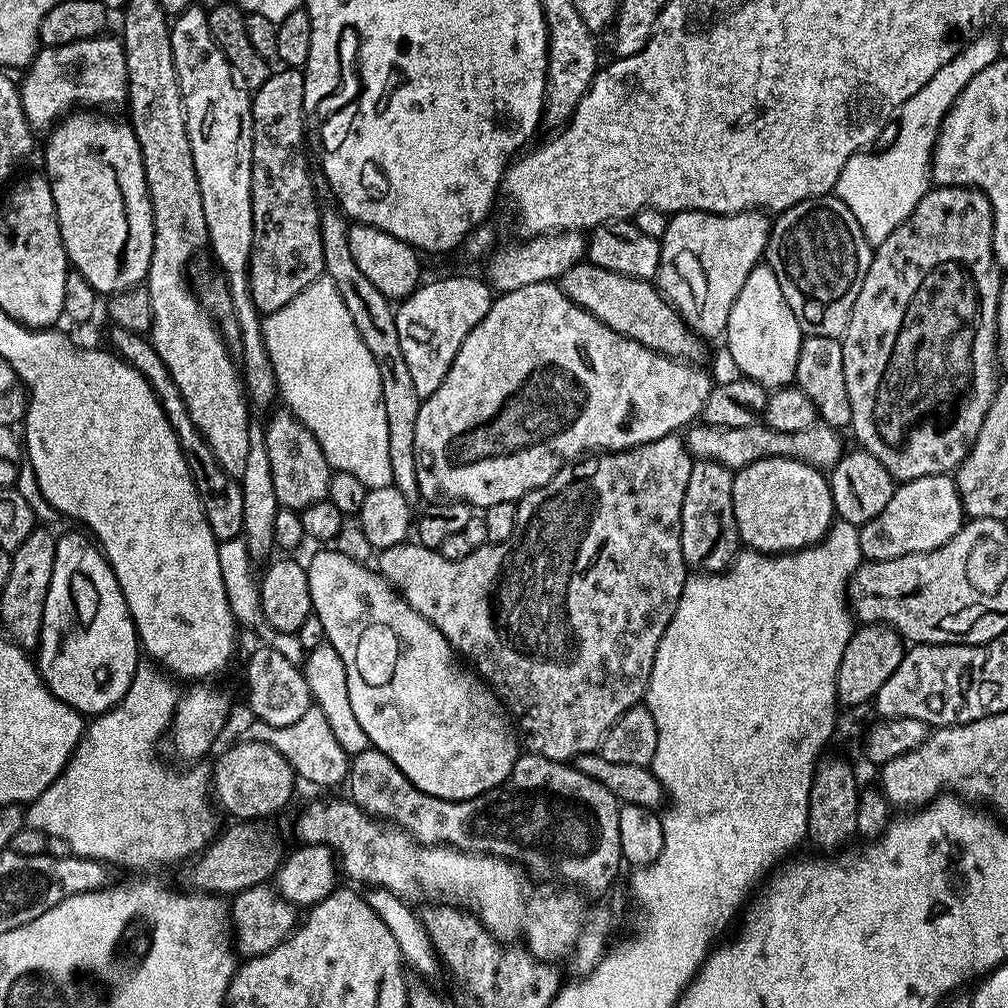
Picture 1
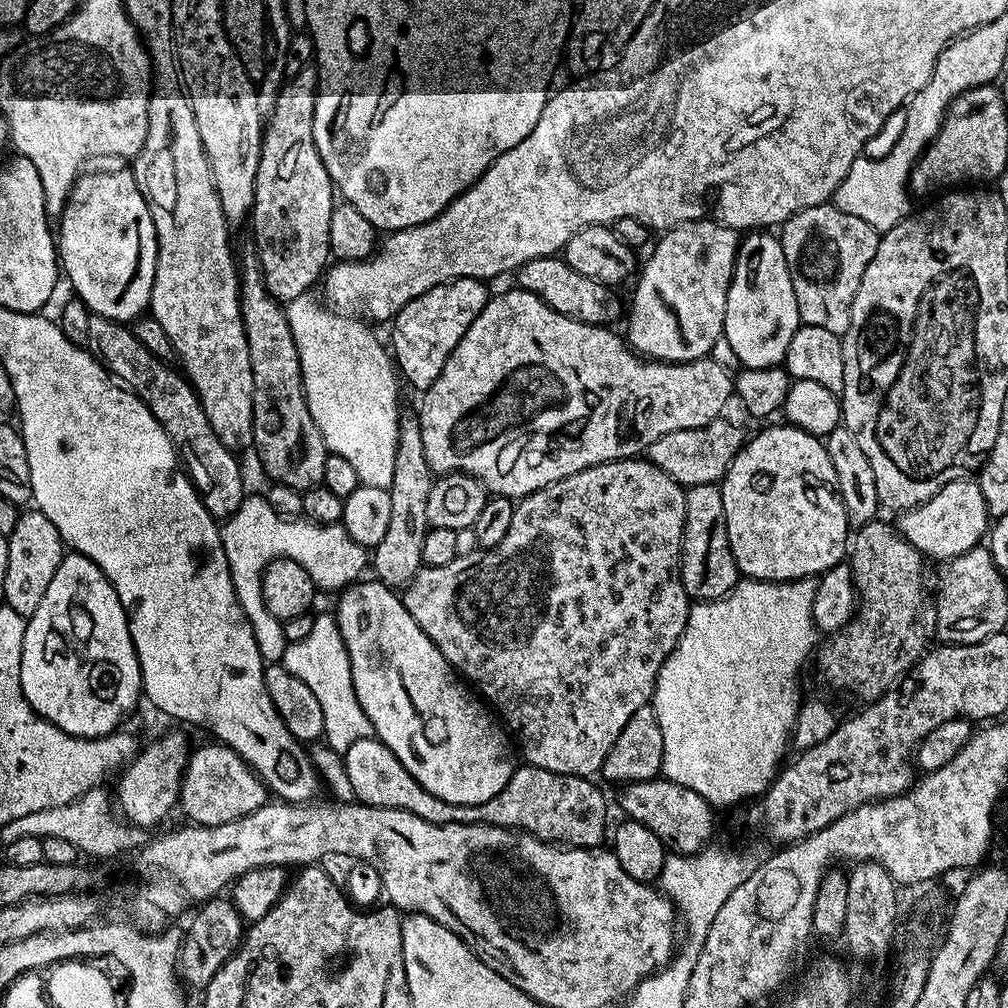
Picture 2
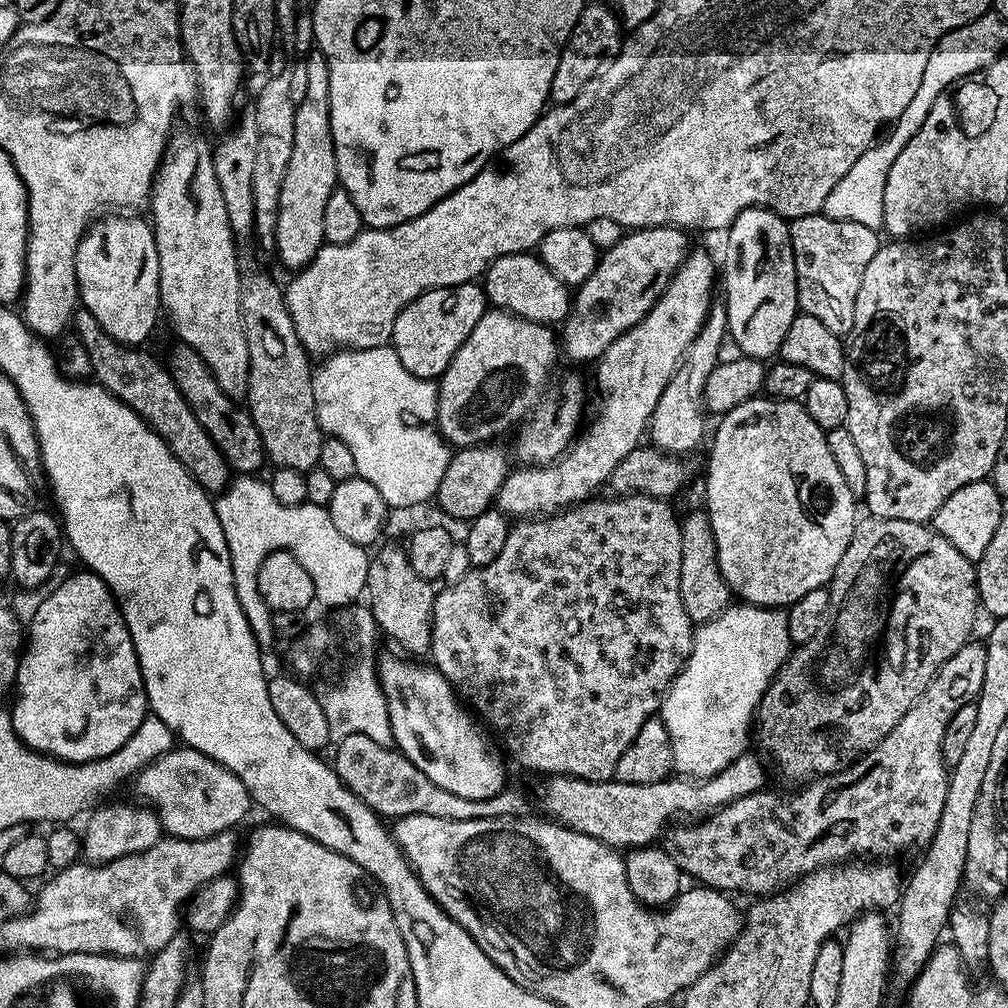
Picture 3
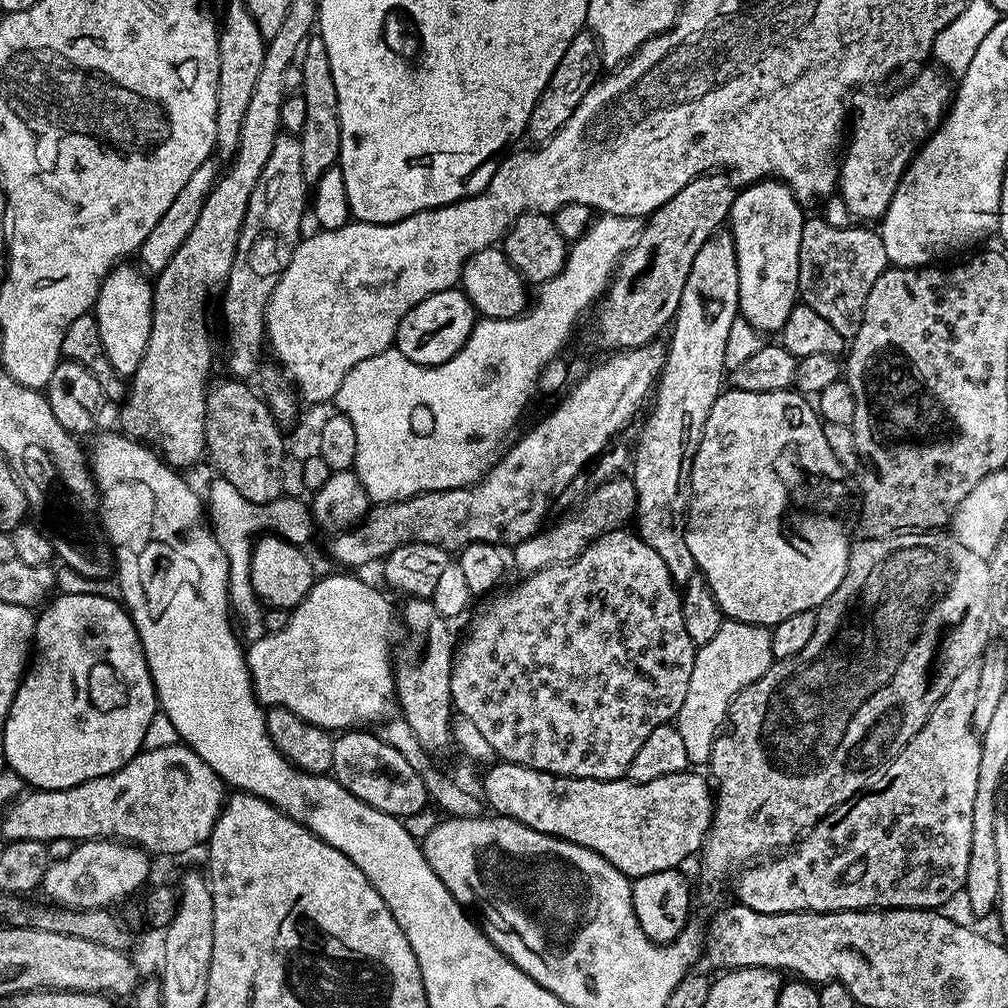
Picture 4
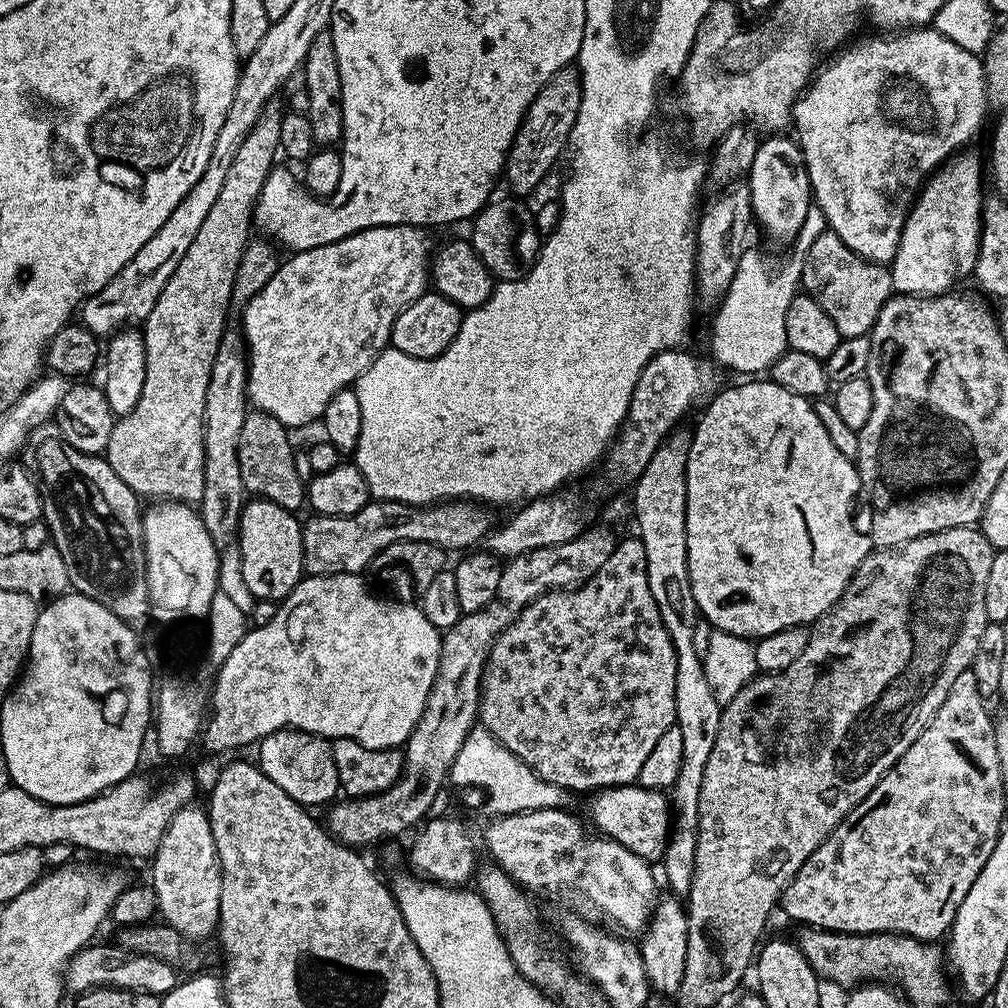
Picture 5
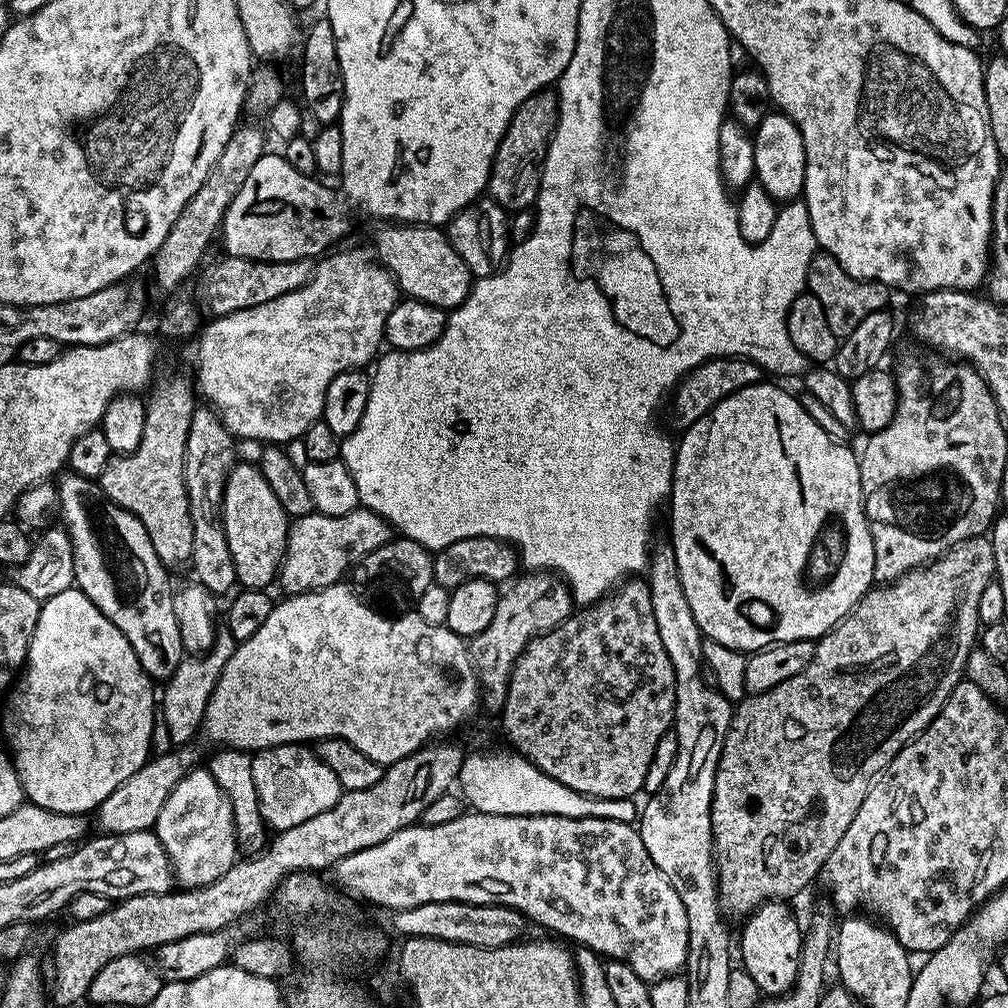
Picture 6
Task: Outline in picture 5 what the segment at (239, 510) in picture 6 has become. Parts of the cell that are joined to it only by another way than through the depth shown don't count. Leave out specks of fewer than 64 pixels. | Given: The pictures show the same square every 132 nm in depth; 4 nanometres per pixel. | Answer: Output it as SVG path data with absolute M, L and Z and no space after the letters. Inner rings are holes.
M252 498L245 503L240 515L240 531L238 533L238 545L241 554L241 566L243 579L246 581L250 594L259 600L271 600L279 602L285 600L296 589L298 582L303 580L304 555L302 554L302 534L304 529L301 521L291 512L287 512L282 506L278 506L269 500Z

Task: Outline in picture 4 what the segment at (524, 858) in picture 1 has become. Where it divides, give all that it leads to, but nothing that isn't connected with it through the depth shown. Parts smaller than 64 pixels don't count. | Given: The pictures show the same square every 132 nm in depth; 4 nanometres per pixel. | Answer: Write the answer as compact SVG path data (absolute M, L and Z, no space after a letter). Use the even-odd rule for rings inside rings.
M344 730L333 739L334 762L331 775L354 798L401 818L416 816L424 807L429 807L428 791L414 766L394 750L383 738L372 730Z

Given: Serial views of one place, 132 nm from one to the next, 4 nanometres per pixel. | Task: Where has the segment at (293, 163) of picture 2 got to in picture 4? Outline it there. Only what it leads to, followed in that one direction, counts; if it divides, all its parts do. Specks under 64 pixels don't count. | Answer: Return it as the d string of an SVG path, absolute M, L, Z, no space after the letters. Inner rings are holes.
M319 34L309 35L298 65L302 74L302 94L306 98L306 122L298 133L302 146L302 170L308 182L318 182L326 170L337 167L342 155L338 90L334 90L334 74L330 70L330 54L326 54L326 42L322 42Z

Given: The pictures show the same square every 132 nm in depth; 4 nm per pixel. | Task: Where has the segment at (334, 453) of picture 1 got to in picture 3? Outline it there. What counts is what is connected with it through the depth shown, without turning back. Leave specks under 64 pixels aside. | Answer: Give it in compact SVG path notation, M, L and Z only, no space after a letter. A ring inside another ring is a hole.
M385 346L382 348L345 348L323 357L312 373L312 385L314 386L316 417L320 423L321 432L342 438L342 442L346 442L346 446L350 446L350 450L354 454L356 474L366 482L370 482L370 486L374 486L374 490L378 490L378 494L382 494L389 509L412 508L415 504L424 504L427 500L431 501L435 497L438 486L442 482L442 474L446 474L446 468L452 460L453 453L448 441L441 436L436 423L436 411L438 410L438 384L436 380L423 380L410 374L410 370L406 370L406 366L402 366L402 358L398 358L398 354L391 346Z

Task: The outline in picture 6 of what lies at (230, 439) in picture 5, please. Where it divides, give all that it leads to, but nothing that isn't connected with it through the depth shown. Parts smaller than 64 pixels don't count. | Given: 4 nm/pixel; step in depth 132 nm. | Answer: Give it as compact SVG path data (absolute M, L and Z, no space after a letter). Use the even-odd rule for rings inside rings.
M211 406L197 407L190 418L190 430L186 434L186 462L184 481L186 496L190 502L190 522L194 526L194 546L190 569L195 583L215 594L228 592L237 587L234 558L230 558L230 546L226 544L226 530L222 518L224 487L230 470L238 462L236 456L237 437L220 421L216 409Z

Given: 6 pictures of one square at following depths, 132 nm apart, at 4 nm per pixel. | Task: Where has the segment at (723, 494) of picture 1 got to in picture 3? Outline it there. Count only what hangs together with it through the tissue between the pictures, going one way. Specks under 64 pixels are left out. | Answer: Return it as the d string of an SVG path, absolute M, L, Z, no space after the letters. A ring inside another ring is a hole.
M707 511L692 512L683 517L680 525L682 530L682 574L678 578L678 586L682 594L682 606L686 606L686 614L691 618L693 625L705 624L707 620L713 620L724 609L729 607L730 593L726 578L722 578L722 570L718 566L718 546L714 542L714 530L710 526L710 518Z

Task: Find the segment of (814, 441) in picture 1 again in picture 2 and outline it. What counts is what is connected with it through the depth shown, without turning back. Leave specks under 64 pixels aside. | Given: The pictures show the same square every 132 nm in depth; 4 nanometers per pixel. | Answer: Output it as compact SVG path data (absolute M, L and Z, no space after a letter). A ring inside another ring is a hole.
M721 418L706 426L698 426L690 430L674 430L674 434L662 434L658 442L648 447L646 458L658 470L670 474L674 482L685 489L703 484L715 484L724 479L728 473L730 462L739 454L744 446L746 433L732 420Z

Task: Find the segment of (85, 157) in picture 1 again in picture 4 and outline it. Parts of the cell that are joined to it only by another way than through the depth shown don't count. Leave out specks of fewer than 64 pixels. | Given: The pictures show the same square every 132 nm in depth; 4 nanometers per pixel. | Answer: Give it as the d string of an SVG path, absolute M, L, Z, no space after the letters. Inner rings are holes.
M128 262L113 268L102 282L94 305L98 334L102 338L102 350L110 366L121 378L130 378L138 370L138 362L142 362L146 354L146 342L152 329L154 284L139 267L136 268L131 268Z

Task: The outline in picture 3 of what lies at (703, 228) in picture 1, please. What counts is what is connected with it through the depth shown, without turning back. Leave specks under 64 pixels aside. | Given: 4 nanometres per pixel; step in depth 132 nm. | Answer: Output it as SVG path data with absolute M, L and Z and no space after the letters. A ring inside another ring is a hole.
M693 247L688 257L678 266L670 286L658 298L658 302L630 330L626 330L604 353L599 356L596 368L596 380L600 383L600 417L581 431L572 443L564 449L563 454L551 464L543 466L520 466L509 471L508 477L500 487L500 493L495 498L499 511L512 518L536 518L541 514L551 514L561 511L571 505L579 504L591 497L599 484L603 485L612 476L614 466L630 454L630 450L641 447L643 438L650 428L650 421L654 414L654 406L658 406L658 398L662 398L662 390L666 390L666 382L676 373L681 358L694 342L698 330L702 330L704 320L708 316L708 309L714 303L712 287L718 284L718 264L712 261L712 256L704 248Z

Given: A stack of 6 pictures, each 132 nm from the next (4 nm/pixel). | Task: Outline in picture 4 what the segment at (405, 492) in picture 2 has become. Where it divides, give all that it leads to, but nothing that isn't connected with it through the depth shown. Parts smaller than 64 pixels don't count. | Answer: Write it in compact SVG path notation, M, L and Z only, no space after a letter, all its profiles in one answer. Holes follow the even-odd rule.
M408 598L402 608L402 628L408 631L404 645L399 645L392 661L392 679L396 682L395 699L398 701L399 715L410 722L410 730L425 752L444 752L453 743L452 738L452 662L454 640L448 629L449 621L432 605L428 598Z

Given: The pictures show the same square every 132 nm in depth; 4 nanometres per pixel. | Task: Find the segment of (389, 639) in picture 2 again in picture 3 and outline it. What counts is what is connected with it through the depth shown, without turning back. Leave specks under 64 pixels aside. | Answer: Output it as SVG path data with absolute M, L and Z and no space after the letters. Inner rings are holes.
M396 656L378 660L380 689L390 710L395 747L407 760L414 762L434 786L442 786L442 790L450 790L450 794L458 794L458 798L485 800L503 792L505 757L494 740L492 745L489 733L462 703L452 683L434 666Z

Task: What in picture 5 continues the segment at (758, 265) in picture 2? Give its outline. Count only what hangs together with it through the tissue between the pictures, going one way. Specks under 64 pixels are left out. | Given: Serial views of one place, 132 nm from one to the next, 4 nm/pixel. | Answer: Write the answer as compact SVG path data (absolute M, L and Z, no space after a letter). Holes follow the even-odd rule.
M772 134L761 139L756 146L754 154L754 166L748 173L746 179L752 191L752 214L757 225L761 224L776 240L795 241L796 235L800 233L802 222L806 222L806 214L813 203L812 187L807 170L804 169L804 155L800 152L799 143L795 139L784 134Z

